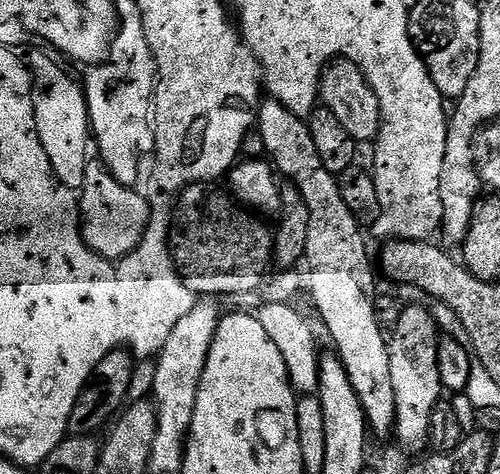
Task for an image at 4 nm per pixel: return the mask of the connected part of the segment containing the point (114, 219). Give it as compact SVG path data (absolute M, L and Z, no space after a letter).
M90 173L86 177L86 181L84 182L83 187L81 187L78 192L78 206L80 208L80 234L84 237L84 244L86 244L91 251L96 252L96 254L100 255L104 259L119 261L123 259L124 256L129 255L134 248L139 247L140 239L144 236L144 231L148 227L148 220L150 216L145 203L141 202L142 198L143 197L141 197L139 192L137 192L131 186L123 187L123 185L120 184L119 181L116 180L115 177L112 175L96 175L96 173Z

